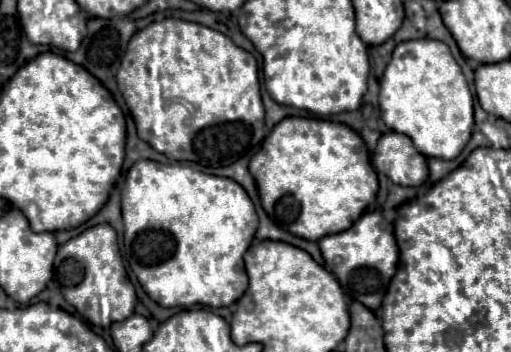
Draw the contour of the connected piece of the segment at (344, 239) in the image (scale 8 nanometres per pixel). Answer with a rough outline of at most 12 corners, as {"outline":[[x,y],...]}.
{"outline":[[365,212],[321,238],[343,292],[377,310],[399,258],[393,224]]}

